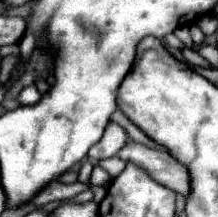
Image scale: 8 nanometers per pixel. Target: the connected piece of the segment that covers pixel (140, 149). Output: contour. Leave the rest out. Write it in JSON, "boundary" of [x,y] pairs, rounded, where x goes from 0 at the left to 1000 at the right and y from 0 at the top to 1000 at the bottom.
{"boundary":[[[596,654],[541,700],[541,728],[670,774],[670,793],[697,820],[716,820],[743,857],[826,885],[835,903],[872,894],[872,793],[844,756],[798,737],[780,710],[670,682],[661,664]]]}

